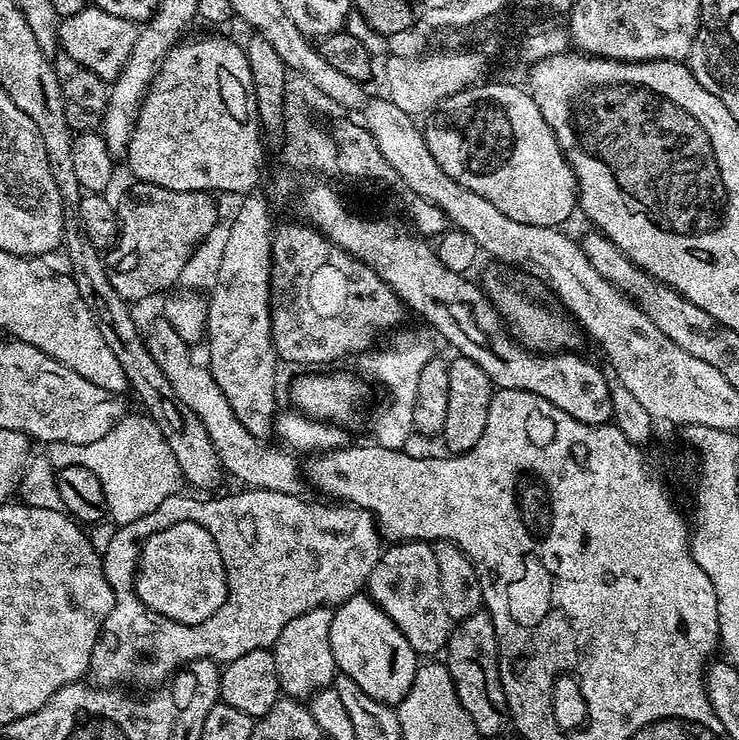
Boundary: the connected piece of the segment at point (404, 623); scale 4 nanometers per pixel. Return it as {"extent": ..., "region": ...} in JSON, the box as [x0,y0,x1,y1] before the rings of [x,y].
{"extent":[366,540,454,658],"region":[[[404,540],[385,547],[370,574],[366,592],[390,618],[390,622],[402,630],[417,657],[432,658],[435,652],[443,653],[447,649],[454,622],[446,614],[446,602],[442,602],[442,586],[438,586],[438,562],[434,559],[431,543]]]}

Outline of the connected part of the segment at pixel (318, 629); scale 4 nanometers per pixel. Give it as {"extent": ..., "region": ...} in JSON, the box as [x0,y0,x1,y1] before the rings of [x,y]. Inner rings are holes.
{"extent":[270,608,338,702],"region":[[[315,608],[298,618],[290,618],[290,622],[282,626],[282,634],[278,634],[270,651],[278,670],[280,690],[285,697],[304,702],[316,692],[333,687],[338,669],[330,646],[332,613],[331,608]]]}

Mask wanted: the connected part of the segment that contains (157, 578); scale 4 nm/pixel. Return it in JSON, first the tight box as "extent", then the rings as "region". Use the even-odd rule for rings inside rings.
{"extent":[135,522,228,625],"region":[[[194,522],[172,524],[144,541],[135,585],[148,609],[186,625],[201,624],[228,597],[219,546],[208,530]]]}

